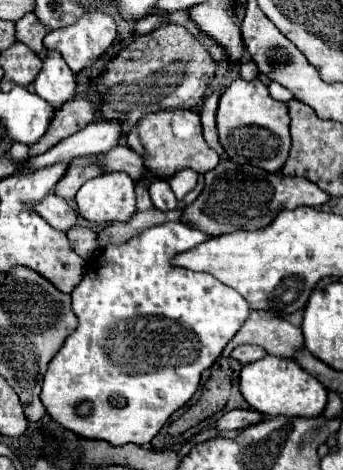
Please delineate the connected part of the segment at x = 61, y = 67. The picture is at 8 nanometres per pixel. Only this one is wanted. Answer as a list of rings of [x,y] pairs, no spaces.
[[[58,52],[46,54],[44,68],[34,82],[34,92],[52,104],[54,110],[60,110],[60,104],[66,104],[76,94],[76,76]]]

